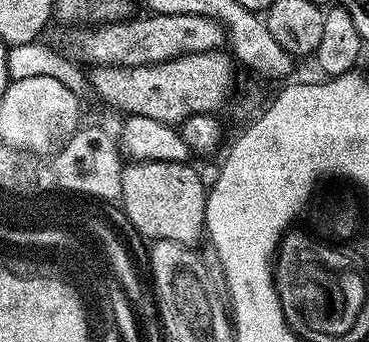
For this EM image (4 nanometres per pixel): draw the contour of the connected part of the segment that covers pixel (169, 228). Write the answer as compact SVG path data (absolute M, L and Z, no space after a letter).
M138 162L136 164L129 164L124 167L122 172L122 194L119 202L123 207L126 216L129 218L130 227L135 231L138 230L141 234L146 234L149 240L164 240L167 242L181 242L185 246L193 246L202 241L203 235L206 233L205 229L205 200L207 197L207 182L197 175L197 170L193 164L189 162Z

